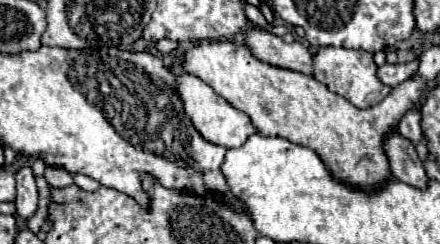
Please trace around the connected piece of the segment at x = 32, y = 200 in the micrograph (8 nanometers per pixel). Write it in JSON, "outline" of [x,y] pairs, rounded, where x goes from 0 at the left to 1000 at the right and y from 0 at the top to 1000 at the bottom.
{"outline":[[[57,684],[39,709],[39,881],[48,898],[66,898],[84,865],[84,766],[70,684]]]}

